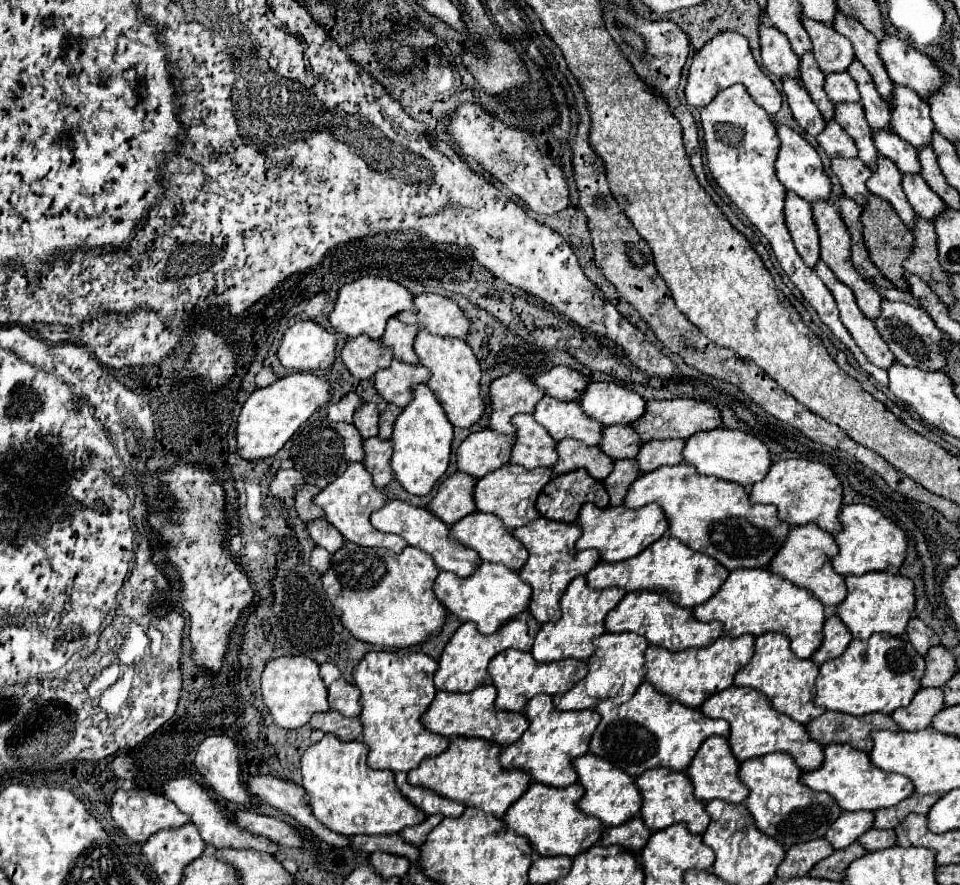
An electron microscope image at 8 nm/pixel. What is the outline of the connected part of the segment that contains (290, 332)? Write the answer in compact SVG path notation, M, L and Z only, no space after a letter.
M306 320L296 322L284 332L276 356L288 370L312 372L334 362L334 348L336 336L314 320Z

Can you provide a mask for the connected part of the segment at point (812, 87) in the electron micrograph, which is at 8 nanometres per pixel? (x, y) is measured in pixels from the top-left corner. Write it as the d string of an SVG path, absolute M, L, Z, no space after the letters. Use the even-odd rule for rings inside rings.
M806 52L800 56L800 82L804 84L804 88L812 96L812 100L818 106L818 110L822 112L822 116L826 120L832 120L832 102L826 98L824 86L822 86L824 84L824 72L816 66L812 52Z

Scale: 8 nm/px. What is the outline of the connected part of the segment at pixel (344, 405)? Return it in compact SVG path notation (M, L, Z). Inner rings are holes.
M348 392L346 396L342 396L336 404L330 404L328 408L328 418L332 418L334 422L352 422L352 414L356 408L362 406L362 400L356 392Z

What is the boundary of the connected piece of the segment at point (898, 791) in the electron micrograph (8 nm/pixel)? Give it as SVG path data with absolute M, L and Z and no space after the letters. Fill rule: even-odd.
M828 744L824 750L824 762L818 770L802 772L800 782L814 792L826 792L832 798L836 798L838 806L842 810L878 810L888 808L904 800L908 794L912 794L912 782L904 778L902 774L890 774L876 766L872 766L866 752L852 750L852 746L840 746L840 744Z

